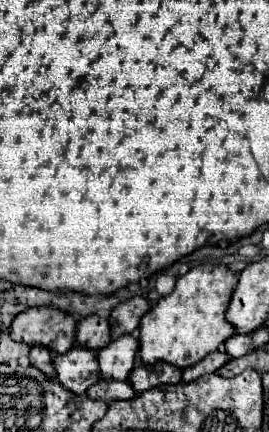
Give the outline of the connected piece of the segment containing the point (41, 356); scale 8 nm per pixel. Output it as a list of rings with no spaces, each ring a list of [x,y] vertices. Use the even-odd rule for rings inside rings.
[[[32,347],[30,349],[30,363],[40,369],[48,379],[54,379],[54,365],[52,365],[52,353],[42,347]]]

